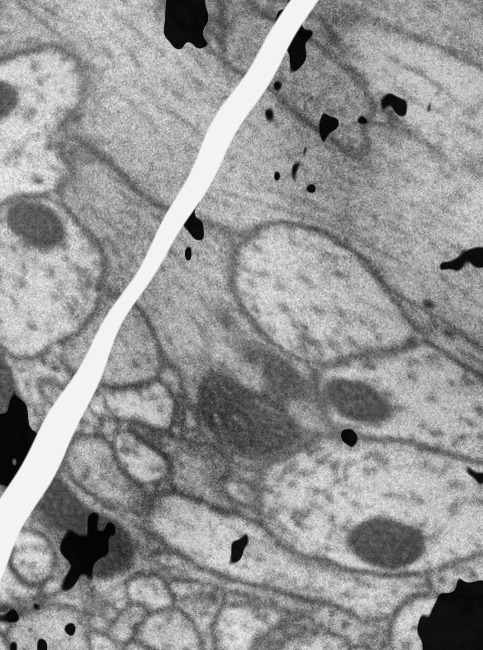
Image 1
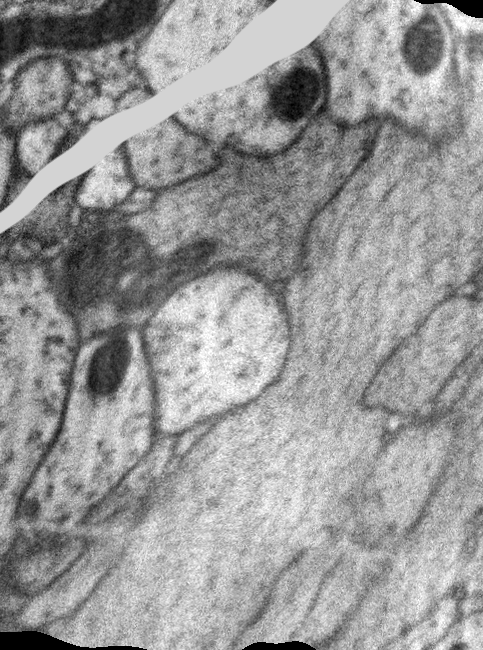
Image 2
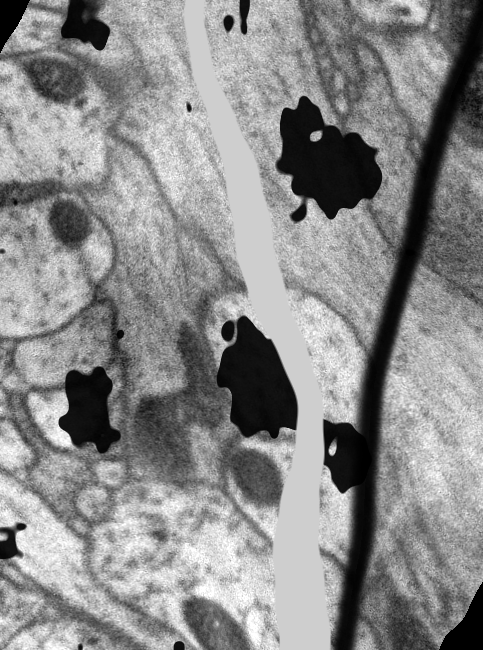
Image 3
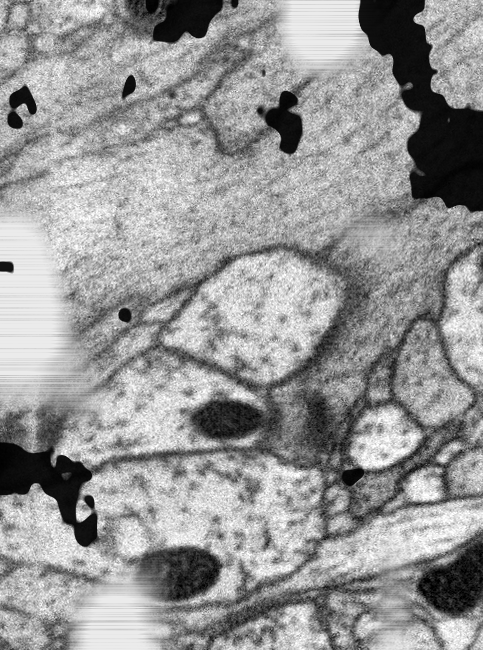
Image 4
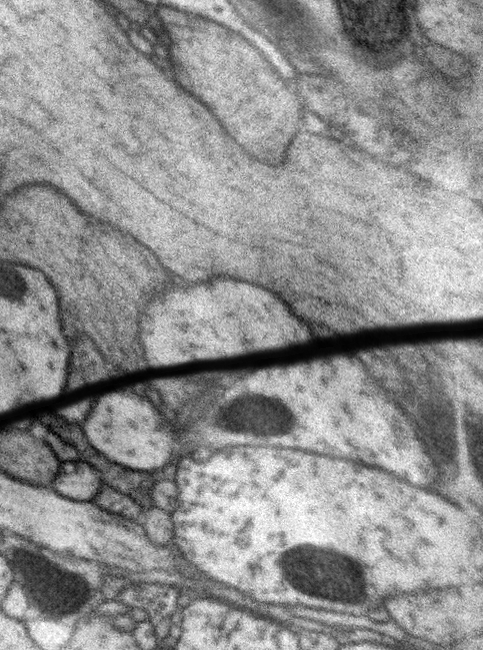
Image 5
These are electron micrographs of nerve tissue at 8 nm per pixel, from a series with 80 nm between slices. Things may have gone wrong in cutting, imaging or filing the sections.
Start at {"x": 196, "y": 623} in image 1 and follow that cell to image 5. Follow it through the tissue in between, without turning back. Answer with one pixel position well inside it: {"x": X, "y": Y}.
{"x": 158, "y": 600}

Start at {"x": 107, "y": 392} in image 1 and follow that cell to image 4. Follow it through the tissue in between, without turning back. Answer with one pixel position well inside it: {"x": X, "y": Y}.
{"x": 385, "y": 435}

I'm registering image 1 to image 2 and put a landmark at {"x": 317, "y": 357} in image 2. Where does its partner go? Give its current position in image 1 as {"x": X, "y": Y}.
{"x": 296, "y": 192}

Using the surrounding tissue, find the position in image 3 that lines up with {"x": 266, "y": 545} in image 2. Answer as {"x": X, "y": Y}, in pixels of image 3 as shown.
{"x": 482, "y": 383}

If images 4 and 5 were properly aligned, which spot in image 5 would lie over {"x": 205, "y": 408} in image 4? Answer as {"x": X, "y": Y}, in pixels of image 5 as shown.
{"x": 290, "y": 406}

